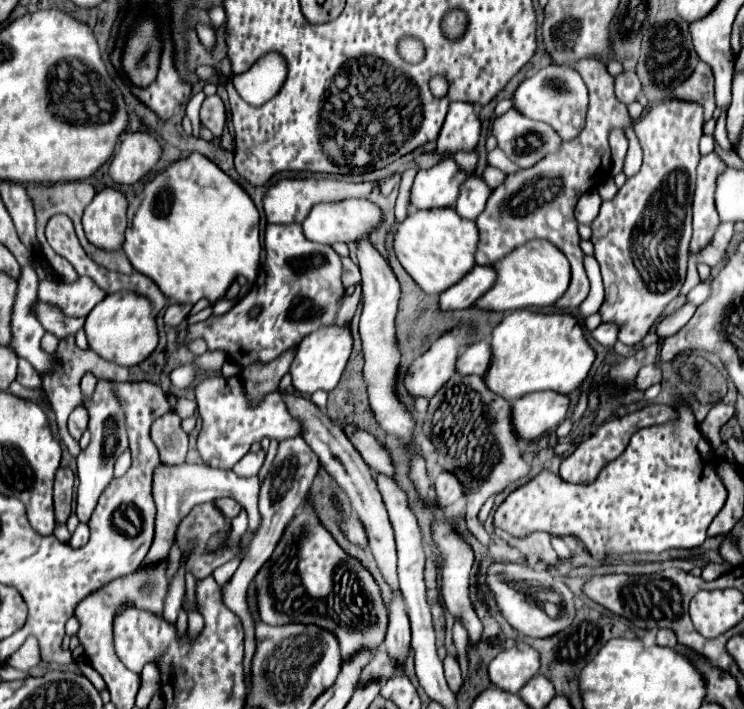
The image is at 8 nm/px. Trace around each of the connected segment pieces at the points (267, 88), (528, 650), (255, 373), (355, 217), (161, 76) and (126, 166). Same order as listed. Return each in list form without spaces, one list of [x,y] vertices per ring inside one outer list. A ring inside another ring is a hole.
[[[268,52],[260,60],[256,60],[256,64],[252,64],[250,70],[234,76],[232,82],[248,104],[262,106],[280,92],[286,76],[286,58],[278,52]]]
[[[514,644],[500,652],[488,666],[490,682],[506,692],[518,692],[532,676],[538,674],[540,656],[528,644]]]
[[[284,352],[284,356],[278,356],[272,364],[254,364],[242,370],[244,392],[250,406],[260,404],[266,394],[278,390],[278,382],[290,370],[292,358],[294,352]]]
[[[342,200],[342,202],[330,202],[330,204],[316,204],[306,220],[302,222],[302,232],[308,240],[332,246],[336,242],[356,242],[362,232],[372,232],[382,220],[382,212],[376,204],[368,200]]]
[[[166,58],[158,68],[156,80],[146,88],[134,88],[134,94],[150,110],[154,110],[158,116],[166,120],[190,96],[190,86],[178,76],[174,68],[174,60]]]
[[[128,132],[110,164],[110,176],[118,184],[134,184],[156,166],[160,156],[162,146],[152,134]]]

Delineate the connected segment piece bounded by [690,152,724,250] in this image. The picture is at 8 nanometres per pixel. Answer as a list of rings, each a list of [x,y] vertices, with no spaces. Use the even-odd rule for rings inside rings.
[[[712,152],[704,156],[698,164],[698,176],[696,176],[696,192],[694,192],[694,202],[692,202],[692,214],[694,214],[694,234],[690,242],[690,250],[698,250],[706,246],[714,230],[720,222],[716,216],[714,208],[714,182],[716,182],[716,172],[720,172],[724,164],[720,158]]]

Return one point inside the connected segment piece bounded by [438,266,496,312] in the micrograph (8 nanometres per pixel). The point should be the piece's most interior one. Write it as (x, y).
(463, 294)

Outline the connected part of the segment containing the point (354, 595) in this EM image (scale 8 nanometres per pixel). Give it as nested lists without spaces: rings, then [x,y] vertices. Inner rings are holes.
[[[310,504],[292,520],[284,540],[254,578],[254,588],[260,620],[266,624],[320,624],[336,632],[342,656],[356,652],[360,644],[368,644],[374,650],[384,642],[388,616],[376,582],[356,558],[348,556],[336,544],[330,532],[318,522]]]

